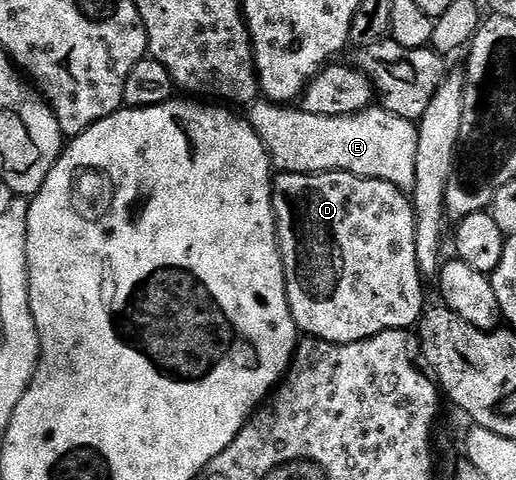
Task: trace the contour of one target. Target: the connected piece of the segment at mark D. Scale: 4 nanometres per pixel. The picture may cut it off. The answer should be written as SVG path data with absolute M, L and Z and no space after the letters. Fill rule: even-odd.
M330 170L320 174L284 174L279 172L274 175L271 184L271 207L275 213L277 249L283 261L289 308L296 327L304 335L320 338L326 342L353 344L377 336L386 330L410 331L411 325L418 318L420 321L424 317L423 282L425 282L425 278L419 273L417 252L415 251L415 203L404 191L397 189L385 180L362 178L340 170Z

